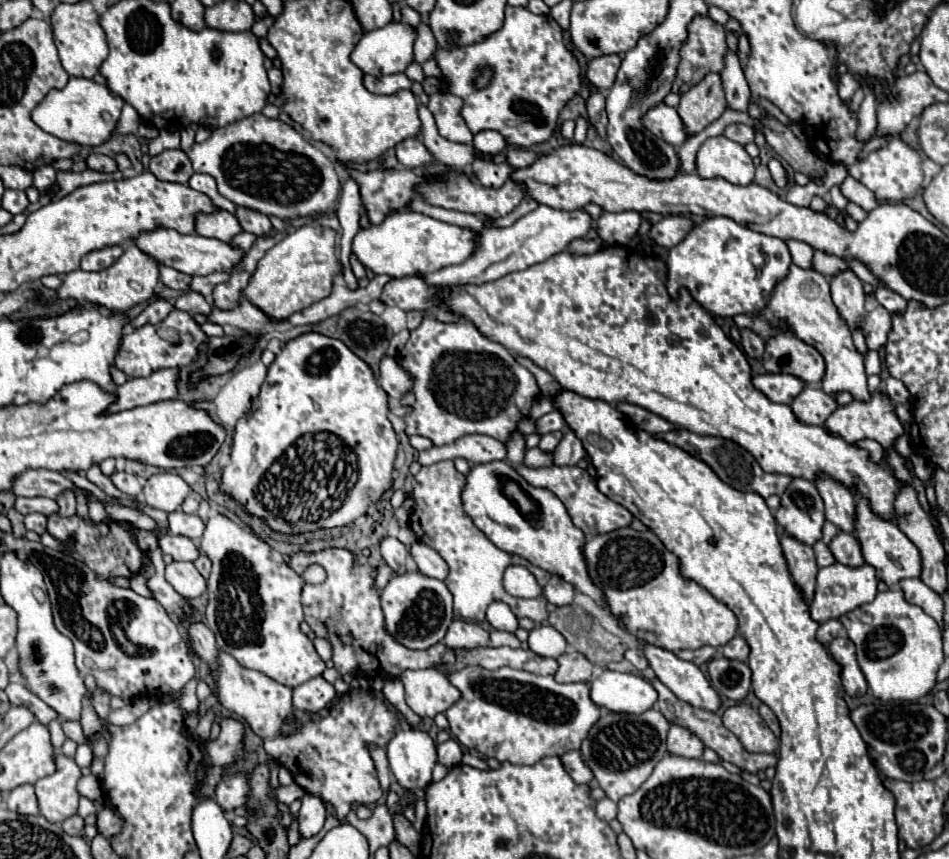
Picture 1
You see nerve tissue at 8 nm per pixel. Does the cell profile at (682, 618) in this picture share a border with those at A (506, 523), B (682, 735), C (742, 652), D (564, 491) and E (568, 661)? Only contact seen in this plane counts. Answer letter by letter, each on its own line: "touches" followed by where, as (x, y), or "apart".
A: touches (591, 577)
B: apart
C: touches (729, 640)
D: touches (609, 531)
E: apart

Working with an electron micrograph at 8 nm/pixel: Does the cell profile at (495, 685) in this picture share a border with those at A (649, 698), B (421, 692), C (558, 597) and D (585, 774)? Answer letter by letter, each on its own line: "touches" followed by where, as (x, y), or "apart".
A: touches (593, 700)
B: touches (457, 690)
C: apart
D: touches (569, 750)

